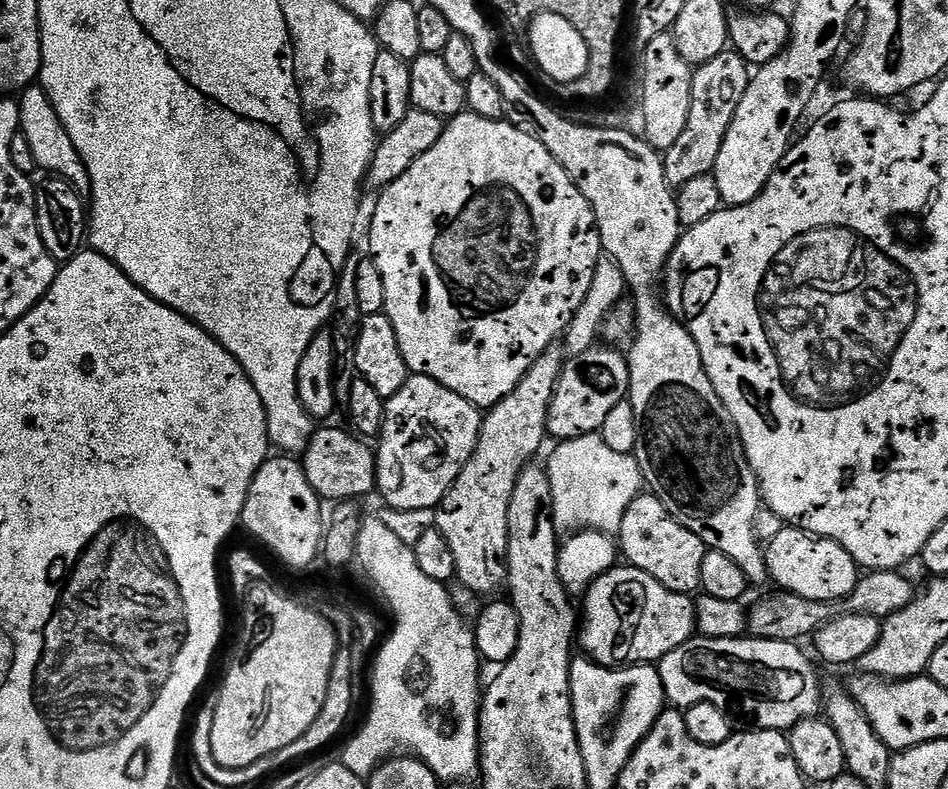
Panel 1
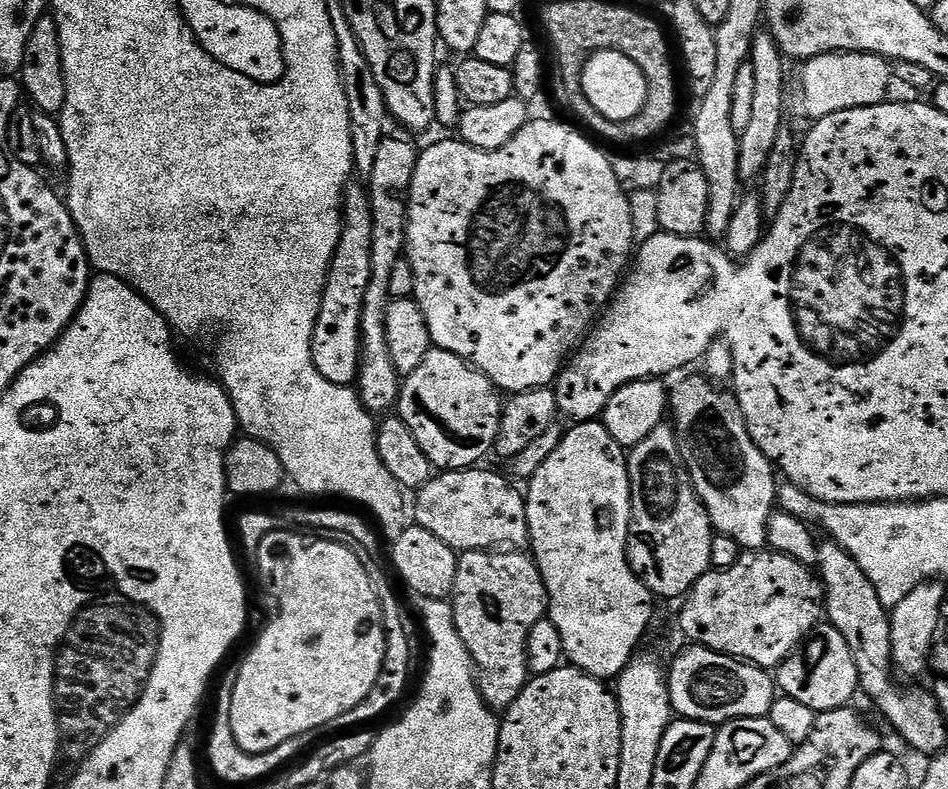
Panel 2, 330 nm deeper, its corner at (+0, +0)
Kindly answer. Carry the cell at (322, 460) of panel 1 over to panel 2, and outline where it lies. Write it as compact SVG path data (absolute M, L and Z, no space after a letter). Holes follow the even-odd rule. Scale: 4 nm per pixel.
M484 466L463 470L444 470L415 493L414 520L430 530L434 538L442 538L458 554L489 550L524 550L528 543L528 506L523 491L515 488L507 475L487 472Z

